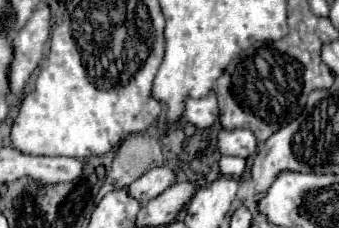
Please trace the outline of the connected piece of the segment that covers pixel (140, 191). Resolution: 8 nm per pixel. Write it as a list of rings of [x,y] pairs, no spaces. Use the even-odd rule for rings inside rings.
[[[160,166],[160,168],[152,168],[144,176],[140,176],[136,182],[132,182],[128,192],[140,202],[148,202],[156,198],[158,194],[162,194],[166,188],[170,188],[174,182],[176,182],[176,172],[166,166]]]

